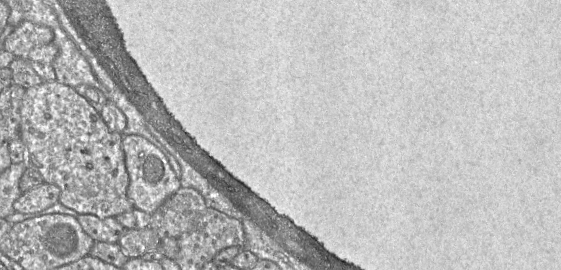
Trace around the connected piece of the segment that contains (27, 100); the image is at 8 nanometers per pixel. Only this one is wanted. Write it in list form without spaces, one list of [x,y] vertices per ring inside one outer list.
[[[55,80],[26,89],[20,104],[19,138],[25,145],[26,164],[36,170],[45,183],[59,187],[58,201],[63,206],[99,218],[115,217],[134,209],[127,197],[129,175],[122,150],[123,135],[110,131],[100,113],[74,88]]]

